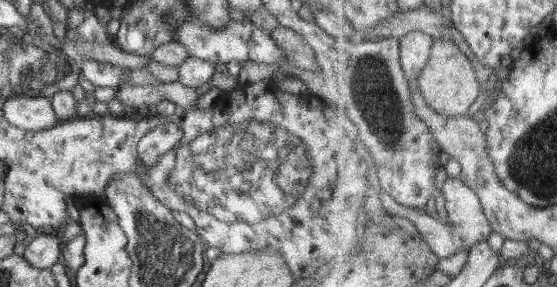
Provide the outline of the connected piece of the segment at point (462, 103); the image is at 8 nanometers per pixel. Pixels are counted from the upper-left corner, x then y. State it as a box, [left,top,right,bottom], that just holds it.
[418,39,483,117]

